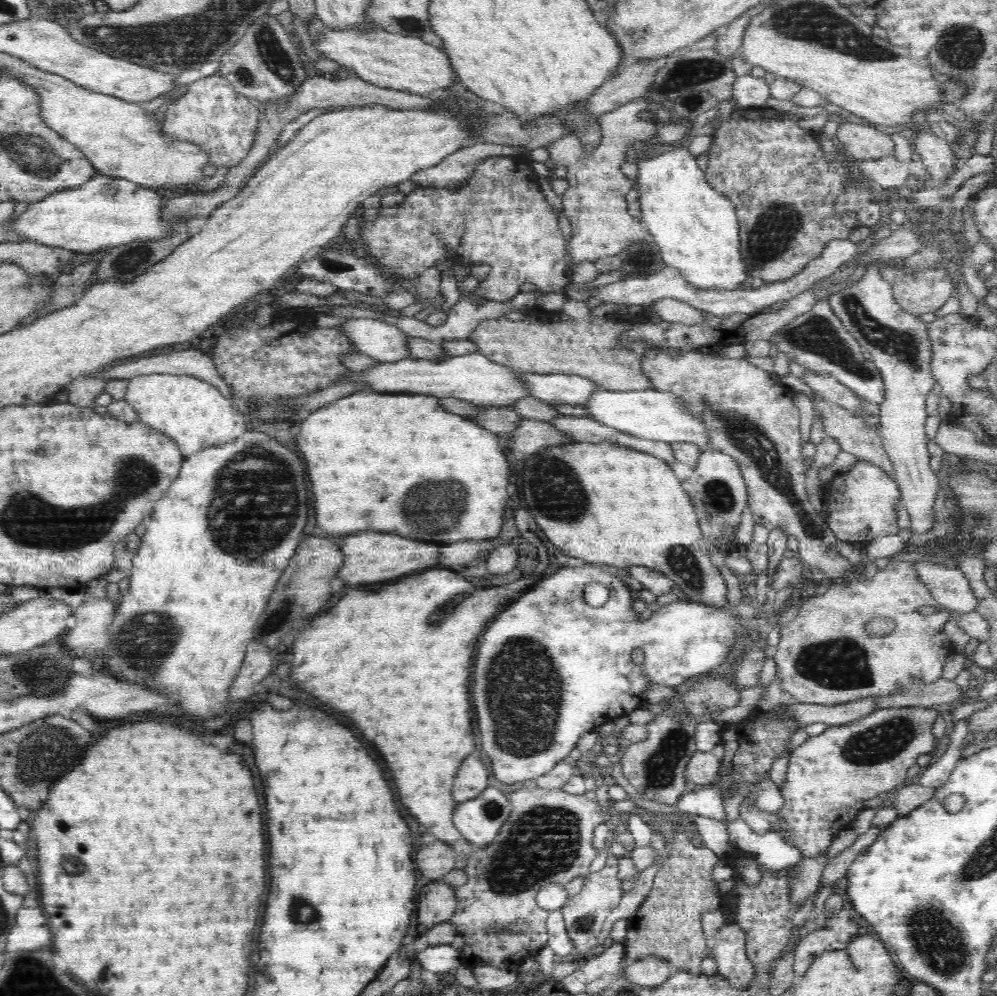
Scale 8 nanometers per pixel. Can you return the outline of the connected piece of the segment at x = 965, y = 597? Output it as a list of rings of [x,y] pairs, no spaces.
[[[926,561],[914,562],[914,568],[940,606],[958,613],[974,611],[978,606],[978,599],[960,569]]]

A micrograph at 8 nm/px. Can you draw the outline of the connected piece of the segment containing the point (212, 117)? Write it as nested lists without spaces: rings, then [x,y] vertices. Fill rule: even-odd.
[[[211,75],[190,83],[184,96],[167,102],[164,106],[164,118],[168,118],[168,124],[164,126],[172,128],[172,132],[164,133],[180,132],[180,136],[192,136],[192,142],[200,142],[200,146],[210,146],[204,149],[210,154],[216,154],[216,166],[236,166],[248,156],[252,144],[255,144],[260,110],[249,98],[234,90],[226,78]]]

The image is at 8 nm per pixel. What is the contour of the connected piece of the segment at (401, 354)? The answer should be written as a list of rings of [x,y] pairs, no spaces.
[[[372,318],[352,319],[344,323],[348,339],[355,344],[355,352],[375,358],[380,363],[398,362],[411,356],[408,338],[396,325]]]

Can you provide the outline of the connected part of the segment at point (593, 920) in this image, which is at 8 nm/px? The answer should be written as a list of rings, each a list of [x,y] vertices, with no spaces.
[[[610,855],[610,860],[606,859],[605,866],[596,873],[589,873],[585,878],[582,890],[569,898],[568,902],[561,908],[564,924],[572,943],[574,943],[574,953],[583,958],[590,950],[596,946],[596,940],[606,917],[618,906],[622,898],[621,882],[617,879],[618,858]]]

